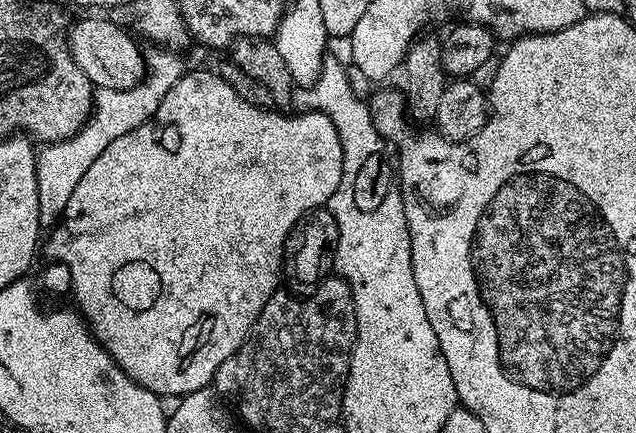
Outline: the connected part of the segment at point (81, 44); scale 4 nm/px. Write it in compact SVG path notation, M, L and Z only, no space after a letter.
M85 17L68 26L67 40L71 55L97 89L130 89L145 76L145 53L133 42L134 34L126 29L120 29L115 22L104 21L101 17Z

